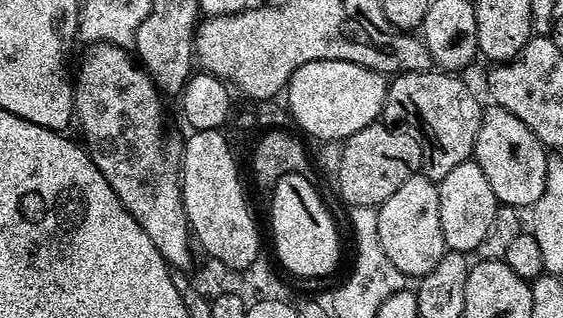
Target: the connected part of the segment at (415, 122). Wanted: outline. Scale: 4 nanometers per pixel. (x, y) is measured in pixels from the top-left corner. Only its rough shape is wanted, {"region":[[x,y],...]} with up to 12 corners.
{"region":[[448,71],[397,73],[383,120],[437,183],[473,156],[482,104]]}

